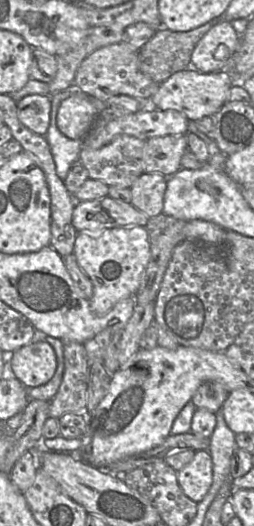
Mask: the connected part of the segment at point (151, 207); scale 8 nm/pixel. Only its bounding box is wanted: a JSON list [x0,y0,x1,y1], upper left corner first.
[131,173,167,217]

